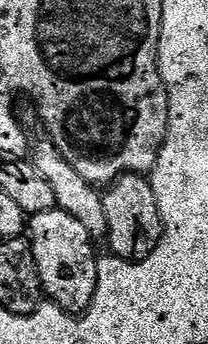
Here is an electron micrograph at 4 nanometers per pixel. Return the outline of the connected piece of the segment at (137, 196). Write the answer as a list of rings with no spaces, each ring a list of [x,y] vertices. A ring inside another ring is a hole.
[[[124,173],[104,190],[103,211],[107,211],[107,227],[112,256],[125,261],[147,259],[159,247],[163,235],[163,223],[159,215],[159,203],[155,203],[152,180],[140,173]]]

